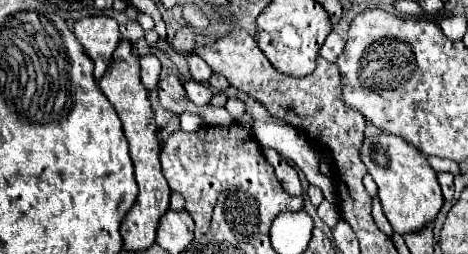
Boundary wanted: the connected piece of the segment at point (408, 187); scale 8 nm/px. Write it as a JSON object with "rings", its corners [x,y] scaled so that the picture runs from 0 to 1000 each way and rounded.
{"rings":[[[808,528],[795,543],[778,535],[778,559],[769,575],[769,622],[786,654],[786,677],[808,732],[816,827],[833,866],[842,913],[893,913],[932,866],[949,803],[949,780],[940,756],[940,724],[932,709],[932,677],[923,669],[906,606],[897,606],[885,575],[868,567],[850,535]]]}

